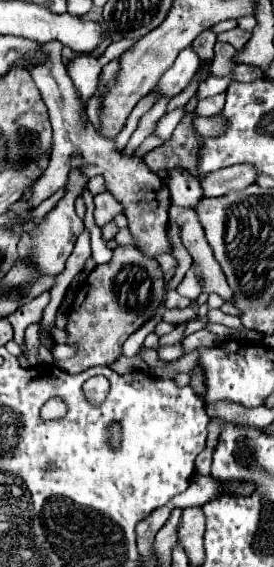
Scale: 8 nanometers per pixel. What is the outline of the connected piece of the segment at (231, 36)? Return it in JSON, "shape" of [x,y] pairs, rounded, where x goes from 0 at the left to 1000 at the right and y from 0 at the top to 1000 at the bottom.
{"shape":[[[847,51],[847,55],[803,58],[803,62],[796,62],[796,72],[839,76],[839,79],[861,83],[869,90],[883,90],[891,79],[912,72],[912,58],[905,58],[905,55],[883,55],[883,51]]]}

